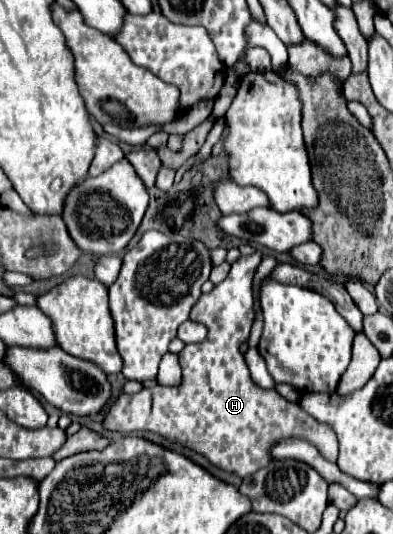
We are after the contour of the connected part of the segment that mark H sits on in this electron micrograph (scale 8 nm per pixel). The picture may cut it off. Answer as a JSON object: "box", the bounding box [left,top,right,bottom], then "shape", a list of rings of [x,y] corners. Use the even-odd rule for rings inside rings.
{"box":[104,251,338,477],"shape":[[[256,251],[252,255],[240,257],[236,263],[232,263],[230,275],[216,285],[210,293],[204,293],[198,303],[192,307],[190,319],[204,323],[208,327],[208,337],[202,343],[186,345],[180,351],[180,365],[182,365],[182,383],[176,387],[152,387],[142,389],[140,393],[128,395],[122,393],[120,399],[110,407],[104,425],[112,431],[130,433],[130,431],[156,431],[164,435],[166,439],[178,441],[198,453],[202,453],[210,463],[218,465],[224,471],[232,471],[240,477],[248,477],[268,465],[272,461],[270,449],[282,441],[282,439],[304,439],[316,445],[320,455],[326,461],[336,461],[338,457],[338,441],[336,435],[322,423],[314,421],[308,413],[304,413],[296,403],[290,403],[286,399],[280,399],[280,395],[274,389],[260,389],[252,381],[248,367],[244,363],[244,355],[238,349],[242,341],[248,339],[250,327],[252,327],[252,279],[262,261],[262,253]]]}

